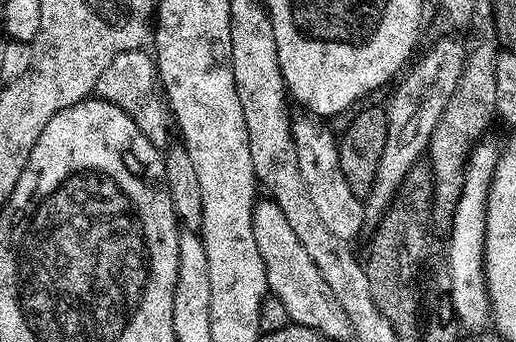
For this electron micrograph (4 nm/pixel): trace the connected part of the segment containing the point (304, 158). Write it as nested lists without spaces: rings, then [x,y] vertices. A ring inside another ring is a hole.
[[[303,113],[292,122],[293,145],[297,149],[297,165],[301,169],[301,181],[305,181],[305,189],[309,193],[313,205],[321,221],[338,239],[352,241],[365,231],[363,220],[364,200],[358,199],[349,189],[349,181],[345,181],[345,173],[341,173],[339,145],[336,132],[326,127],[326,122]]]

